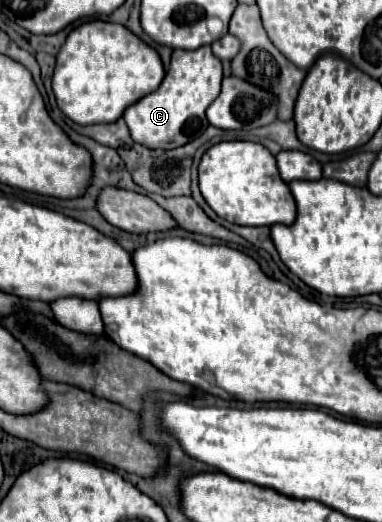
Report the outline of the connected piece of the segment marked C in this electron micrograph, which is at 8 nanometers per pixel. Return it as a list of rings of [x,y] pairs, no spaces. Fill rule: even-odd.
[[[203,46],[191,52],[175,50],[161,86],[123,112],[123,120],[131,132],[131,138],[147,148],[163,150],[179,148],[195,140],[209,126],[205,110],[219,96],[221,78],[223,78],[221,60],[213,56],[211,46]]]

